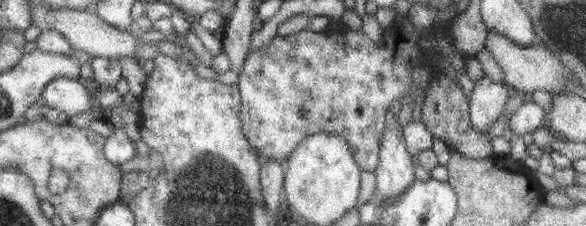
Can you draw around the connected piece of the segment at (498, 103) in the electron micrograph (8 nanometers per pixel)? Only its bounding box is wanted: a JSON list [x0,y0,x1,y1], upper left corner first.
[468,75,508,137]

